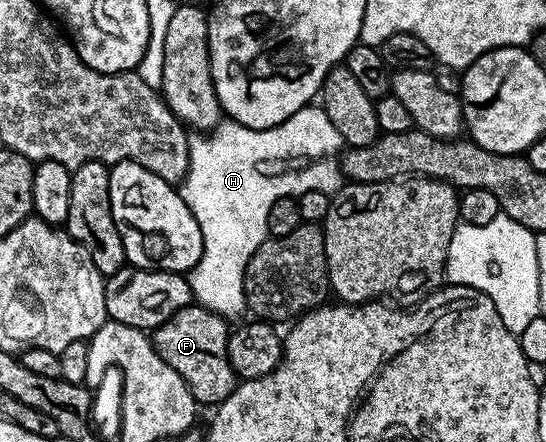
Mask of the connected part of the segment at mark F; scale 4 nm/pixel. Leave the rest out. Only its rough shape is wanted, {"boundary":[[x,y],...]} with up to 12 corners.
{"boundary":[[178,309],[150,338],[197,404],[238,386],[229,320]]}

